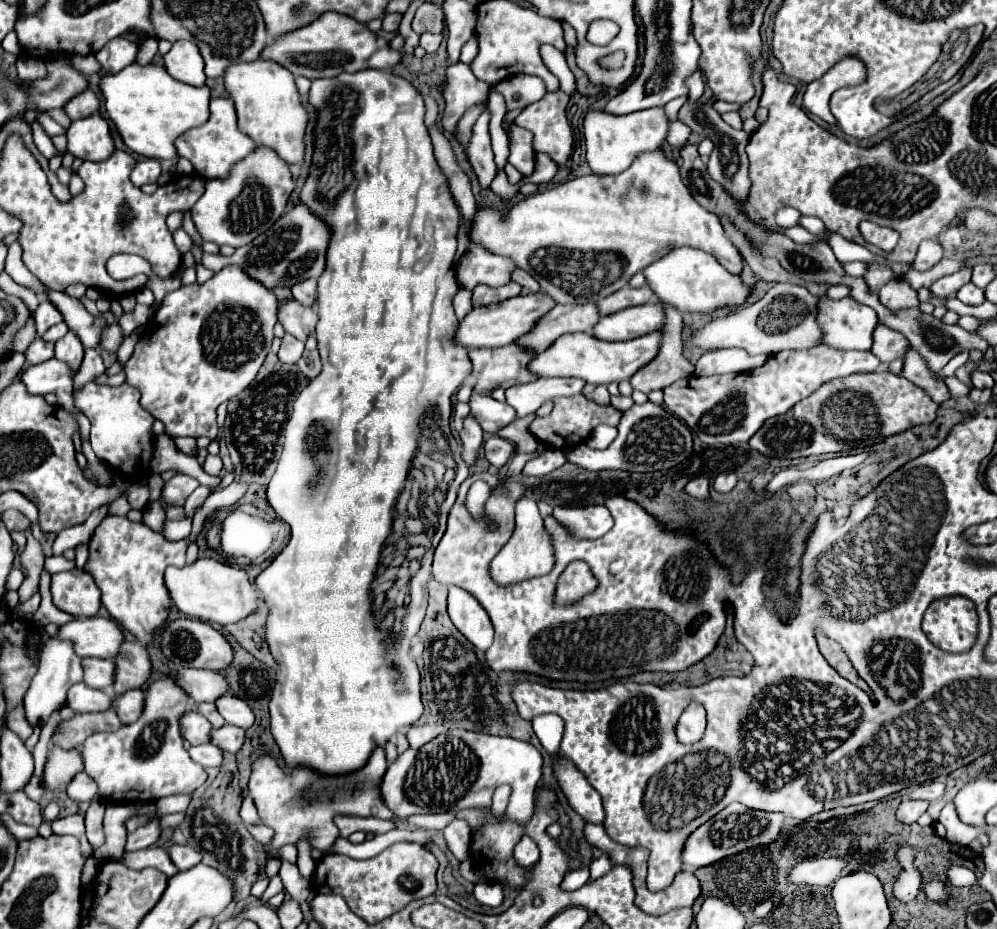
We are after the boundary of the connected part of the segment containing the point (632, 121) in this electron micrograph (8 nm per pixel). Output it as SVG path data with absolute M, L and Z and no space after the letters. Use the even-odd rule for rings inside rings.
M664 107L639 110L635 114L607 114L607 110L589 110L585 114L585 144L587 144L587 164L593 174L619 174L631 166L631 162L641 152L657 150L667 138L669 120Z

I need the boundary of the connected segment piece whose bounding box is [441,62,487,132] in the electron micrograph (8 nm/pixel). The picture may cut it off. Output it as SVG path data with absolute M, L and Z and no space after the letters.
M463 62L451 64L447 68L445 80L445 114L441 118L441 126L445 132L455 132L459 118L465 114L469 106L475 102L487 100L487 84L471 72L471 68Z

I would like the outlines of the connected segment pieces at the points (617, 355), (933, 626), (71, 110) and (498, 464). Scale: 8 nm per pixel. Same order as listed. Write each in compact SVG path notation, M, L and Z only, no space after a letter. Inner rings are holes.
M579 332L579 334L565 334L561 338L557 338L553 342L551 348L547 348L545 352L537 354L529 368L531 372L535 372L537 376L549 378L549 376L575 376L585 380L587 384L595 384L595 386L607 386L611 382L623 382L629 380L633 374L637 374L643 366L647 366L659 352L663 340L663 332L651 332L633 340L625 340L625 342L605 342L605 340L597 340L591 334Z
M945 596L933 600L923 616L923 632L927 638L947 650L969 650L977 638L977 612L969 598Z
M85 90L65 104L65 112L69 114L71 120L79 120L79 118L87 118L91 114L97 114L99 112L99 98L95 92Z
M491 436L491 438L483 444L483 448L485 448L487 460L497 469L503 468L503 466L507 464L507 460L509 460L509 458L513 456L513 452L515 452L515 446L513 446L509 440L499 438L499 436Z

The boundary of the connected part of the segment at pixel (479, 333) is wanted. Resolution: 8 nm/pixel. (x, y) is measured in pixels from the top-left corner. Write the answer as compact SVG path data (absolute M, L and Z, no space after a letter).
M537 292L537 294L521 294L521 296L509 298L509 300L499 302L499 304L473 308L465 316L465 320L461 320L457 334L455 334L455 342L459 342L459 344L463 342L463 346L471 346L471 348L507 346L507 344L515 342L519 336L531 332L535 322L539 322L539 318L543 318L543 314L547 314L553 306L555 306L555 300L551 296Z

